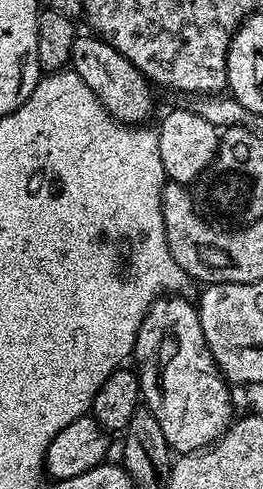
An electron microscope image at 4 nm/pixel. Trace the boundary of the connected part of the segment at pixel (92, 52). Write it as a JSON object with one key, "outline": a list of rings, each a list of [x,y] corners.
{"outline":[[[91,32],[81,33],[74,40],[70,66],[78,76],[82,76],[82,80],[86,80],[90,92],[94,92],[94,96],[98,96],[101,104],[120,122],[144,124],[149,121],[153,87],[144,73],[130,64],[130,60],[126,60],[126,56],[122,56],[122,52],[118,52],[109,42]]]}

